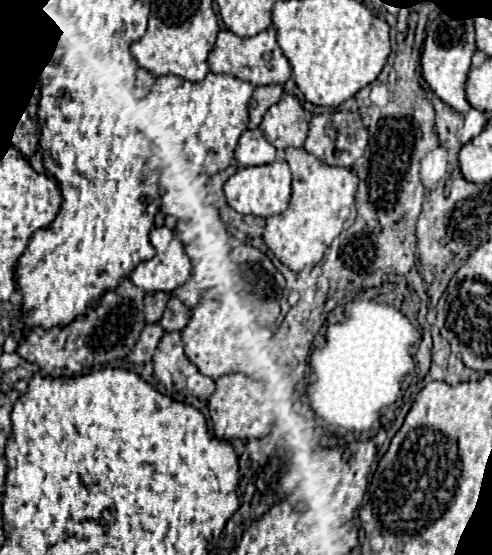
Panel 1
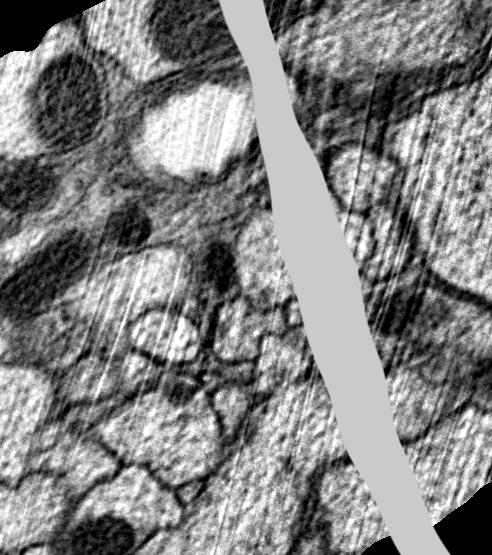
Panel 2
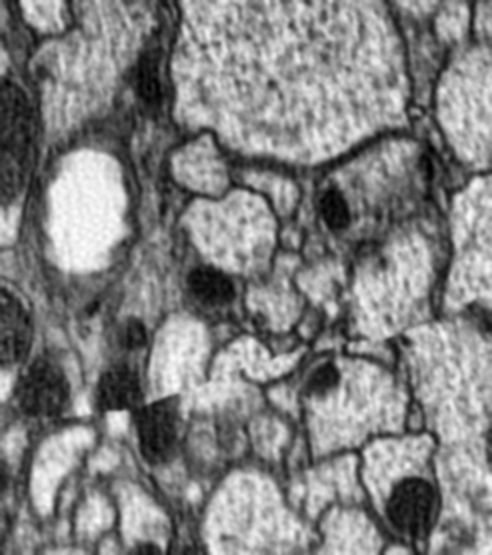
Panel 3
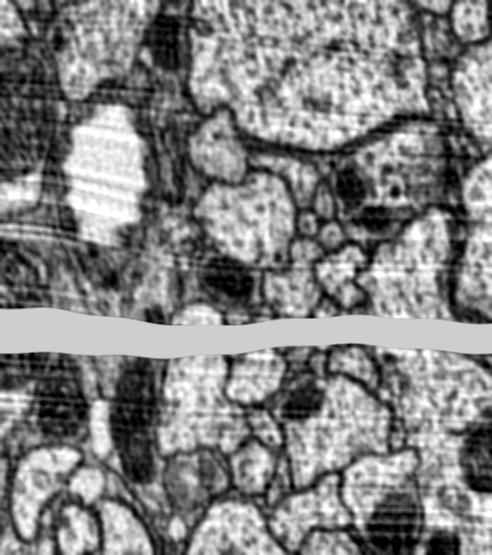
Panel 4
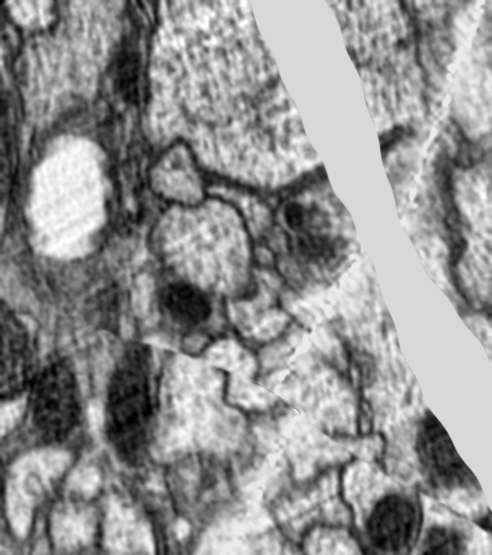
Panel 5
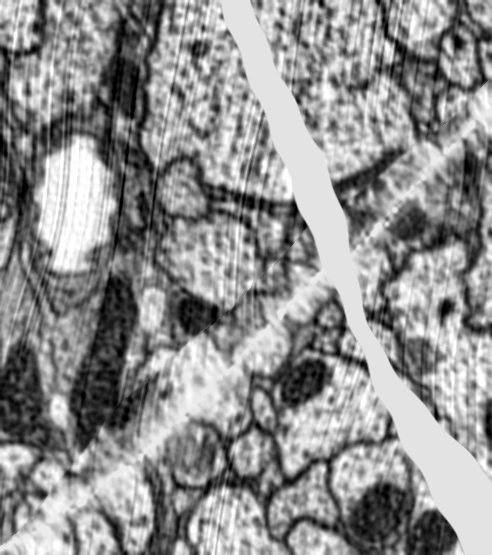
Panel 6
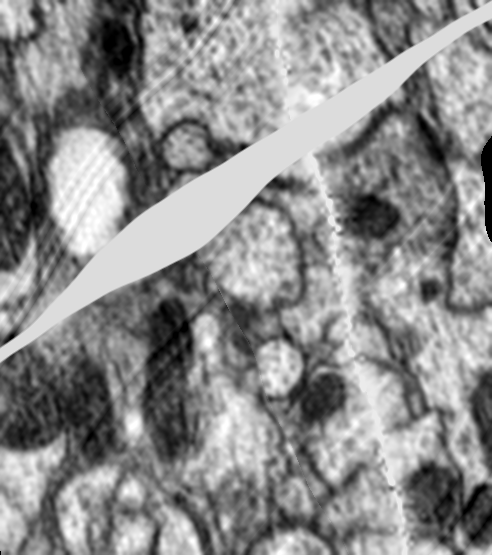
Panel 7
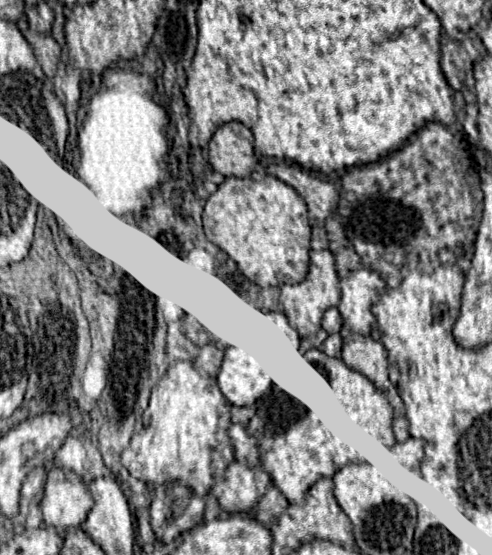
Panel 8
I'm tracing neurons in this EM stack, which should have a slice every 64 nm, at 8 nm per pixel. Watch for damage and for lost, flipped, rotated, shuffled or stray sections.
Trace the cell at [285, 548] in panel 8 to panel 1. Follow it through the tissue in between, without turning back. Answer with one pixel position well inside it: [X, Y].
[257, 60]

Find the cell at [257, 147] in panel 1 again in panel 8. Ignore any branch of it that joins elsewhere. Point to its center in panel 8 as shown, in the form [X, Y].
[248, 454]

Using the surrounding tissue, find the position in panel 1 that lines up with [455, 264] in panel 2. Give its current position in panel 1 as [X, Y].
[115, 388]

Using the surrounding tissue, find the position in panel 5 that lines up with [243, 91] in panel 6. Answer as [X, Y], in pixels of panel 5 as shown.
[228, 81]

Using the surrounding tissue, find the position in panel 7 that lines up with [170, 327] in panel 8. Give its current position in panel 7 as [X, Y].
[207, 357]

